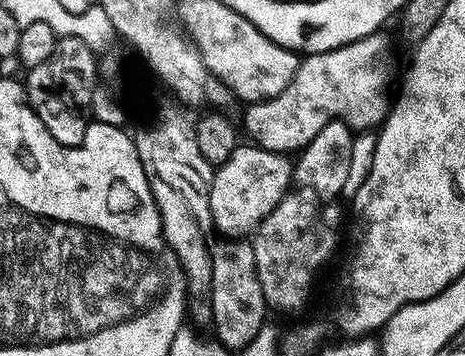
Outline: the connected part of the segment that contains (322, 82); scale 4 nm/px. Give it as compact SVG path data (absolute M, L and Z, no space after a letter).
M379 31L339 49L303 56L292 83L280 95L251 104L245 110L249 138L261 149L294 155L333 121L345 121L354 131L370 131L381 126L388 112L386 92L394 81L393 63L382 61L389 49L389 35Z

